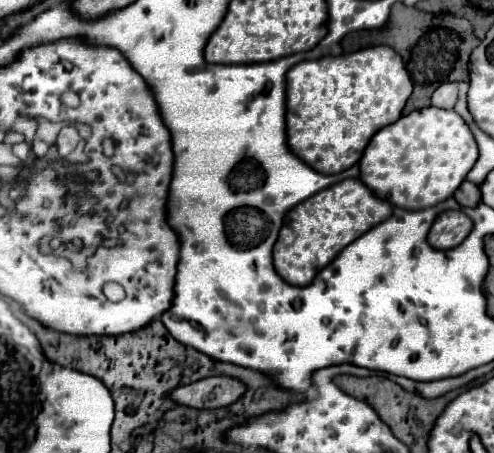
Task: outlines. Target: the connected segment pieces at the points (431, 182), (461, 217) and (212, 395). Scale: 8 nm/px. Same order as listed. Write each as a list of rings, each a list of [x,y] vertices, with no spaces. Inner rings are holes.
[[[426,107],[380,129],[360,159],[360,179],[380,199],[402,209],[426,209],[448,199],[478,159],[478,145],[456,111]]]
[[[444,211],[436,217],[428,243],[434,249],[452,249],[460,245],[472,231],[472,219],[464,211]]]
[[[208,377],[184,387],[178,387],[168,393],[168,399],[188,405],[188,407],[198,407],[198,409],[214,409],[214,407],[226,407],[234,403],[246,387],[232,377]]]

